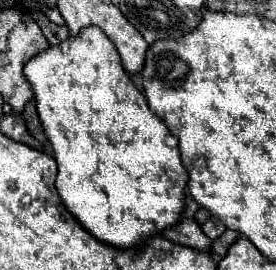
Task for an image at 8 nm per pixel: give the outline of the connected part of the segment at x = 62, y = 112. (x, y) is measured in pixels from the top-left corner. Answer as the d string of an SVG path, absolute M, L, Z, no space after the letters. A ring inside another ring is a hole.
M86 27L82 29L82 33L74 35L74 37L68 37L66 41L62 41L60 45L54 45L42 53L38 53L30 63L26 63L24 67L24 77L26 81L32 85L34 89L34 99L36 99L36 111L38 111L38 117L40 117L40 123L42 123L42 129L48 137L48 141L52 143L54 147L54 159L58 163L58 177L56 177L56 189L58 189L58 195L62 199L62 203L66 205L66 209L78 217L78 221L98 239L98 241L104 241L108 245L114 245L118 249L130 249L130 247L138 247L142 239L148 239L152 237L154 233L166 229L166 227L172 227L178 223L178 217L184 209L184 189L186 189L186 171L182 167L182 161L178 157L178 139L176 135L172 135L168 131L168 127L148 109L148 103L144 99L144 95L134 87L130 75L124 71L122 63L120 63L120 57L118 57L118 51L116 47L110 43L110 39L98 29L98 27Z

